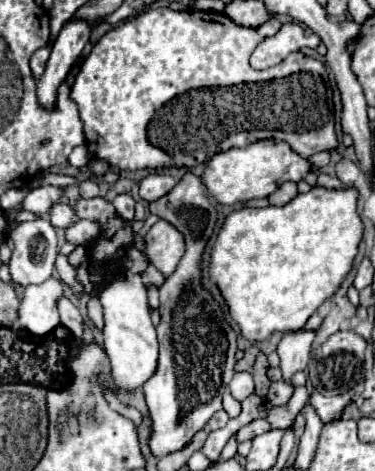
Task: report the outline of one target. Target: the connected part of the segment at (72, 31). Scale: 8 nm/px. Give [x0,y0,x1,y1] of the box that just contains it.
[37,18,91,106]

